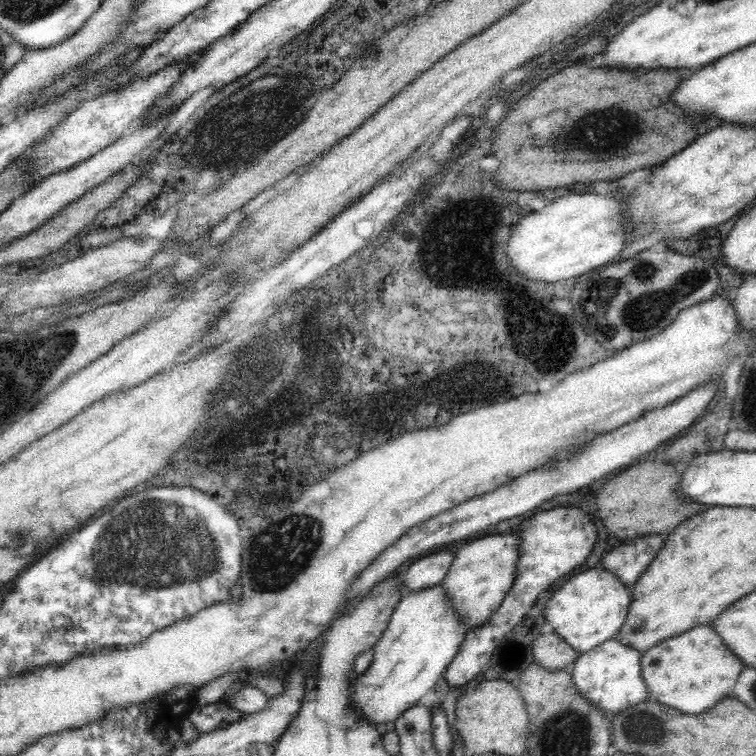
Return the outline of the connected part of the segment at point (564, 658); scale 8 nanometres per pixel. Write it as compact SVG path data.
M548 633L545 635L538 635L534 640L532 646L532 655L534 663L543 666L546 671L560 671L567 670L577 660L577 653L570 647L562 637L558 637L556 633Z

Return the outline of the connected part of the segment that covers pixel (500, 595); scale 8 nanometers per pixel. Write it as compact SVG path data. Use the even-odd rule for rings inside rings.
M518 533L481 535L456 552L442 585L443 594L448 600L448 608L463 621L463 628L469 629L470 632L477 629L495 610L498 610L500 603L514 584L518 561Z

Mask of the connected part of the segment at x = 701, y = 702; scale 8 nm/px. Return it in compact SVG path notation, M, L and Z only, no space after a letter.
M706 624L695 626L684 634L659 642L658 646L650 647L650 650L641 654L641 676L646 684L649 698L692 715L710 710L712 706L716 706L718 700L726 698L732 686L736 684L738 674L744 670L745 665L734 656L729 647L725 646L721 635Z

